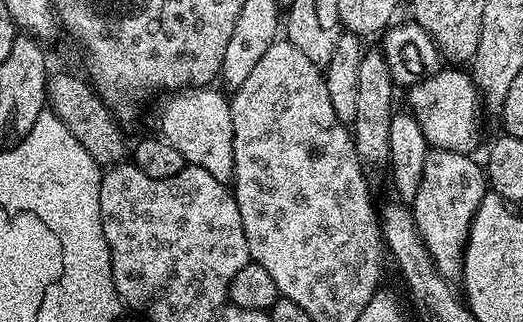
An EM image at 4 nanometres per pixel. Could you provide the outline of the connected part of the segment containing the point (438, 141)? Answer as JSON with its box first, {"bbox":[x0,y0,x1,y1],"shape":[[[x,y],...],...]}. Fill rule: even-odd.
{"bbox":[406,68,485,154],"shape":[[[440,68],[436,74],[421,80],[406,91],[406,109],[421,124],[428,147],[458,154],[476,153],[483,134],[485,107],[470,73],[463,68]]]}

